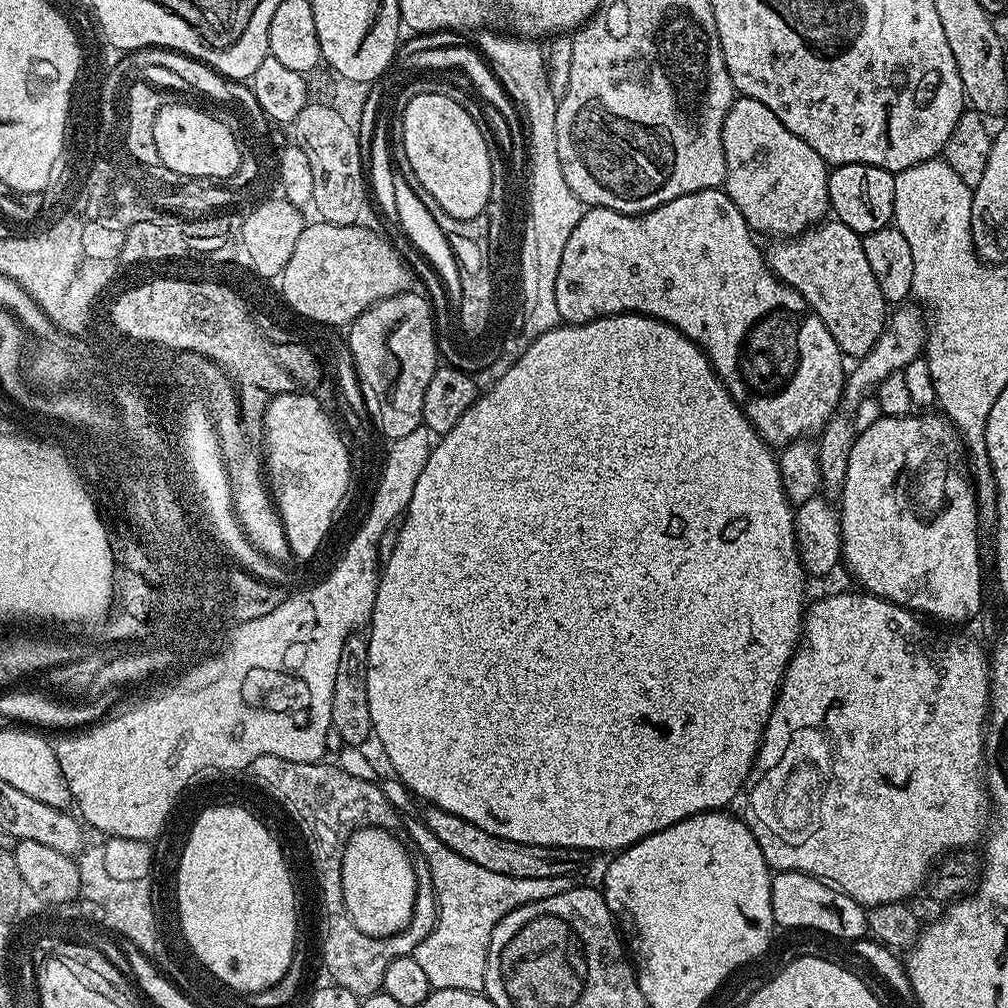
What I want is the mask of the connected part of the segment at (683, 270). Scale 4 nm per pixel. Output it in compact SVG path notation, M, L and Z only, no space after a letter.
M711 188L700 190L694 194L686 194L682 198L674 198L662 206L643 214L629 214L627 212L615 212L609 208L589 207L584 216L574 226L566 247L562 249L562 262L558 266L558 282L556 283L556 297L558 298L558 314L565 324L585 324L591 320L597 320L603 316L619 316L622 312L637 312L639 316L652 316L655 320L661 320L672 324L686 338L690 338L708 355L708 361L716 372L717 378L726 386L728 393L734 398L734 402L748 415L749 422L756 428L756 432L769 446L783 446L794 440L815 437L823 432L828 420L834 414L838 402L842 398L844 381L846 379L846 357L840 351L838 342L826 330L822 318L812 311L811 306L802 298L800 292L794 291L790 285L783 284L768 267L765 253L760 252L756 245L757 237L748 227L746 218L734 206L724 188Z

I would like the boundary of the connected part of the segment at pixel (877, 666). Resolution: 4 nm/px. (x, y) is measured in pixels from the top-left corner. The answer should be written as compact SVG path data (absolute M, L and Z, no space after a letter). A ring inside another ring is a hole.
M836 592L833 596L828 596L825 600L816 600L807 605L802 621L802 639L797 647L796 652L792 655L792 660L788 663L788 668L784 672L784 679L780 682L780 693L776 695L776 704L772 707L772 713L768 719L768 725L764 728L764 737L760 739L760 748L756 751L756 760L752 763L752 772L748 776L746 796L748 792L748 809L742 812L743 819L746 821L748 828L754 834L754 838L758 842L758 846L762 850L762 854L766 858L769 869L776 872L804 872L808 876L816 876L820 880L831 882L841 892L847 894L850 898L854 898L859 904L863 904L865 909L882 906L883 903L898 903L907 901L907 896L912 896L916 891L925 887L926 881L929 879L930 873L933 871L934 865L941 858L961 850L971 849L973 846L979 845L985 839L986 833L990 827L990 797L986 791L986 781L984 778L984 767L986 761L984 759L984 738L986 735L986 717L990 707L990 697L992 694L992 678L990 675L990 660L986 655L986 648L979 644L976 640L971 640L968 636L963 636L963 631L948 630L952 632L943 632L940 627L932 622L925 622L917 613L911 612L908 608L898 606L889 600L883 600L880 596L871 594L861 594L856 592ZM808 756L825 756L826 759L832 760L832 772L836 776L840 776L840 784L836 784L832 788L832 792L840 801L836 804L832 816L825 815L822 822L817 823L814 842L807 845L808 852L804 852L805 845L800 842L792 843L784 837L784 828L782 822L778 822L778 802L784 793L786 782L791 781L797 775L796 772L800 768L800 764L804 764L808 760Z

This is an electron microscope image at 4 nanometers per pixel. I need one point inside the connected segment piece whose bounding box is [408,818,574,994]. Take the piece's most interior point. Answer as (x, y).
(470, 900)

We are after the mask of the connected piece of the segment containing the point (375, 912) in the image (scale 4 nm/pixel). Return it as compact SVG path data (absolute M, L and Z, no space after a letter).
M361 827L352 833L342 858L344 910L367 936L397 936L416 909L416 868L406 849L387 827Z

